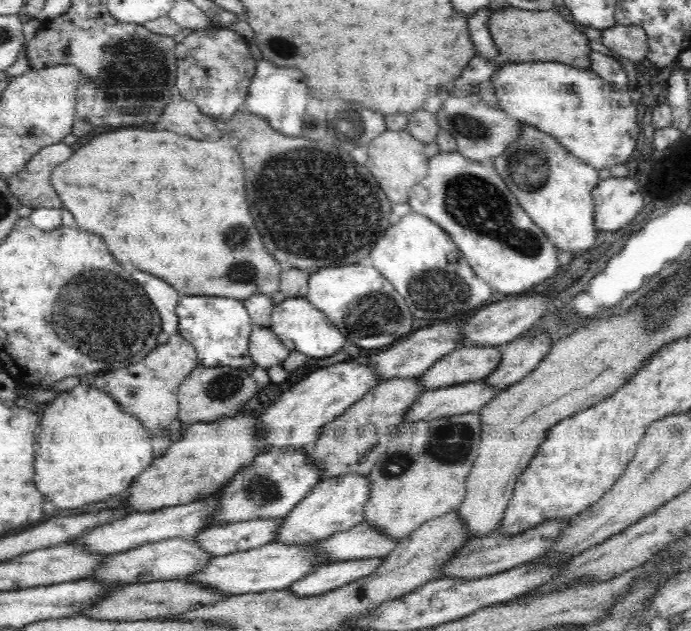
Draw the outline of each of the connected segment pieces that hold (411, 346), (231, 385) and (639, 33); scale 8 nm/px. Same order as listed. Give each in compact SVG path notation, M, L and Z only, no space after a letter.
M454 321L418 329L389 347L383 348L376 355L365 359L364 363L372 365L382 380L420 377L440 358L464 346L462 337L460 337L462 326L464 326L464 321Z
M198 365L180 384L178 390L179 411L177 419L184 427L192 423L205 423L234 414L260 389L246 369L231 366Z
M615 25L602 30L601 40L614 54L624 56L634 63L647 58L649 44L646 32L640 26Z

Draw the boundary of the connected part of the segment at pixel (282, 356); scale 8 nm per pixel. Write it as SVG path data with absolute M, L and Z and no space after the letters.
M254 327L249 340L249 355L262 368L281 365L291 353L269 327Z

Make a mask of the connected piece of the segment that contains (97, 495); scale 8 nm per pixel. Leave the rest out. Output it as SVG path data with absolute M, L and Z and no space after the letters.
M79 384L48 404L38 419L38 452L36 452L36 486L56 508L78 508L82 504L115 501L122 490L152 465L153 436L135 416L124 412L118 403L99 388Z

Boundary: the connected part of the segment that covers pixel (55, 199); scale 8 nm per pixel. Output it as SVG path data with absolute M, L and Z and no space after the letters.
M62 142L42 148L38 154L30 158L30 162L22 172L6 179L10 192L21 204L32 209L44 206L44 202L50 202L48 208L52 204L54 208L63 208L60 198L52 188L50 174L58 164L66 162L70 156L72 148Z

